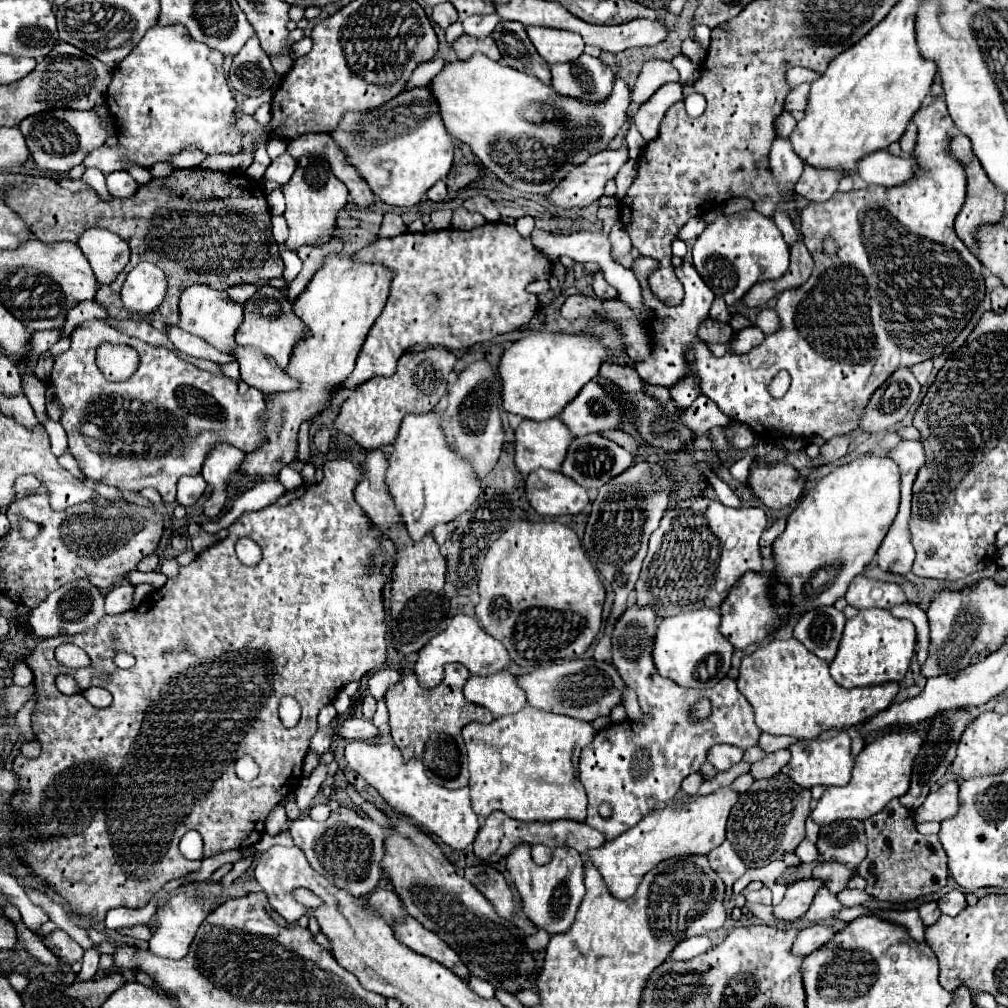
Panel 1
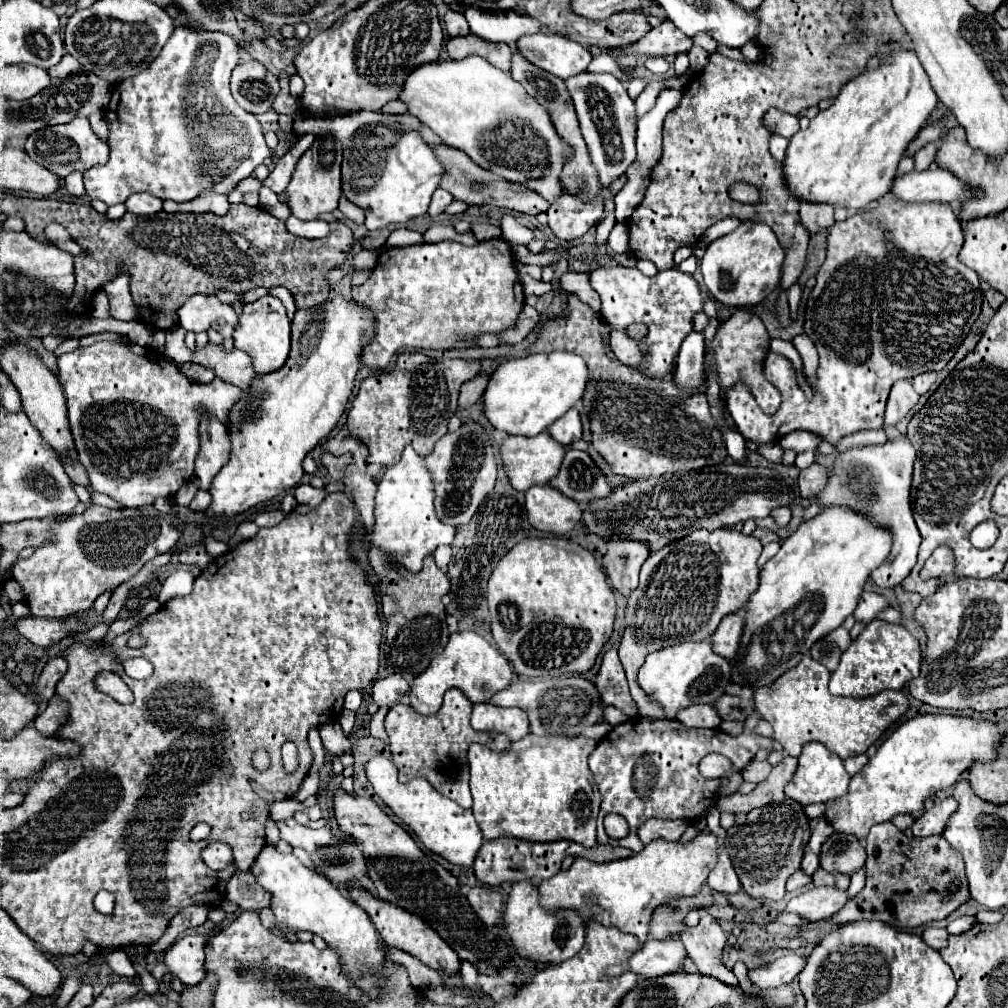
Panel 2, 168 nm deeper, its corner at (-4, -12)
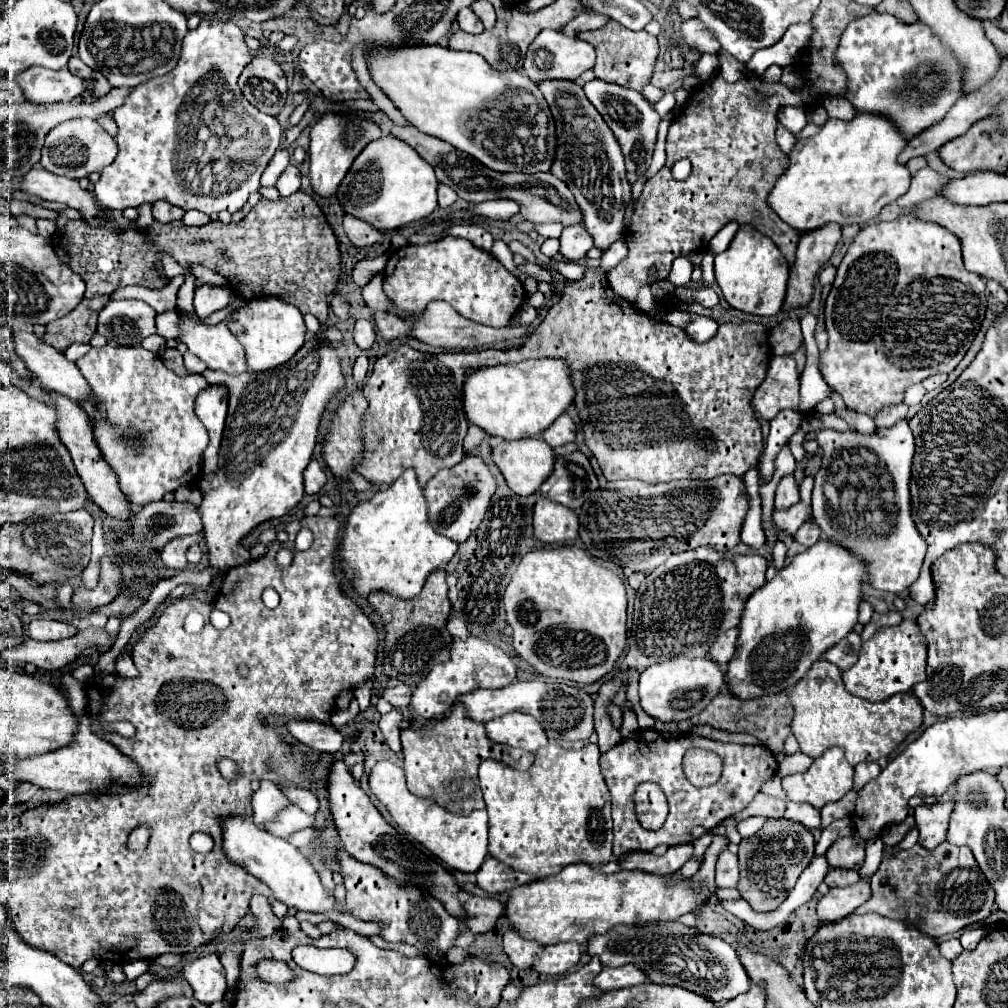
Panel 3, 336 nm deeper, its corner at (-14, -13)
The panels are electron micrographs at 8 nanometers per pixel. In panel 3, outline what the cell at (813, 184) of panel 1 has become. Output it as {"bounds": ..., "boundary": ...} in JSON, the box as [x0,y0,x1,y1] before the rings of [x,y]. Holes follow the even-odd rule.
{"bounds":[784,224,842,310],"boundary":[[[826,224],[822,228],[808,230],[800,236],[796,250],[796,266],[790,270],[784,310],[798,308],[810,302],[814,292],[812,282],[822,264],[828,262],[828,258],[832,256],[840,236],[842,236],[840,224]]]}

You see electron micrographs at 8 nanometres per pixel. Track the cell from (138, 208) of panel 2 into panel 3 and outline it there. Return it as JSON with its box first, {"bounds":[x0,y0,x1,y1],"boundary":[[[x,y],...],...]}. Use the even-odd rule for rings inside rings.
{"bounds":[152,200,184,222],"boundary":[[[158,200],[152,204],[152,214],[158,222],[172,222],[172,220],[180,220],[184,210],[182,208],[176,208],[164,200]]]}

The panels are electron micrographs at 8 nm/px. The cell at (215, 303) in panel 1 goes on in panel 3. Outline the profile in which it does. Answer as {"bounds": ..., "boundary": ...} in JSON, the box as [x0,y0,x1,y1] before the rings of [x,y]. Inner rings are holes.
{"bounds":[194,286,228,316],"boundary":[[[196,286],[196,296],[194,296],[194,310],[198,316],[210,316],[222,308],[228,306],[228,288],[216,288],[216,286]]]}

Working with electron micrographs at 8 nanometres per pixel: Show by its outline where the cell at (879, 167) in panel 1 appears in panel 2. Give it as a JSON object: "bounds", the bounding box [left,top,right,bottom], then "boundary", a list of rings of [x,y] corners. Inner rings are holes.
{"bounds":[892,169,984,207],"boundary":[[[926,169],[898,175],[892,185],[892,195],[910,203],[946,203],[960,207],[970,199],[978,199],[984,193],[954,177],[946,169]]]}

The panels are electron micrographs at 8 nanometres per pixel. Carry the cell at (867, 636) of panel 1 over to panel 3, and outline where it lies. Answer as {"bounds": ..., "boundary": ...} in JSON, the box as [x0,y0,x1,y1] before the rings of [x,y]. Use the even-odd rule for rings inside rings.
{"bounds":[842,620,926,702],"boundary":[[[902,620],[898,626],[880,628],[870,640],[862,644],[858,662],[842,674],[844,686],[850,694],[882,702],[898,692],[910,692],[914,684],[926,678],[926,638],[920,634],[918,624]]]}

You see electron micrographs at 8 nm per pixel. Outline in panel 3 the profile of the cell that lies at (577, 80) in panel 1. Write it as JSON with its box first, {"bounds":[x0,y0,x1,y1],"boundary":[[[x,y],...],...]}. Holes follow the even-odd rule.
{"bounds":[584,78,660,174],"boundary":[[[598,78],[584,84],[584,94],[592,102],[592,106],[600,112],[604,122],[610,126],[614,138],[618,140],[624,162],[626,162],[626,170],[638,172],[638,174],[648,170],[652,162],[652,152],[654,152],[656,132],[658,132],[658,122],[660,122],[660,116],[656,114],[652,104],[640,92],[632,88],[624,88],[612,82],[602,82]]]}

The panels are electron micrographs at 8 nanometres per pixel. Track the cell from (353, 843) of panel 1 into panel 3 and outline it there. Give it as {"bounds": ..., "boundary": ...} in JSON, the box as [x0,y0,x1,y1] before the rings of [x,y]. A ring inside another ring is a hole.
{"bounds":[268,806,308,838],"boundary":[[[288,806],[284,808],[274,822],[268,824],[268,832],[280,838],[288,838],[304,828],[308,828],[308,814],[304,814],[298,806]]]}

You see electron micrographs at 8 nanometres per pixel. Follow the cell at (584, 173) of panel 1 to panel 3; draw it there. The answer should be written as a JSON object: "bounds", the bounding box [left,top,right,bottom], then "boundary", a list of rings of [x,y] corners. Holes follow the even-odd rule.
{"bounds":[560,224,594,262],"boundary":[[[574,224],[574,226],[566,226],[562,230],[560,236],[560,252],[576,262],[580,258],[586,256],[586,252],[594,246],[594,238],[588,234],[588,230],[582,224]]]}

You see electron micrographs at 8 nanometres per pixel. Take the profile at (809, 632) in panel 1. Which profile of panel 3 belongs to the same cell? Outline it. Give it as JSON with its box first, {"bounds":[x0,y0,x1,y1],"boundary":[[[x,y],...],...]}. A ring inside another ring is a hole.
{"bounds":[824,632,862,672],"boundary":[[[850,632],[840,644],[832,646],[824,658],[832,664],[836,664],[842,672],[846,672],[850,666],[856,664],[858,660],[858,654],[860,654],[860,646],[862,646],[862,640],[860,640],[860,634],[856,632]]]}

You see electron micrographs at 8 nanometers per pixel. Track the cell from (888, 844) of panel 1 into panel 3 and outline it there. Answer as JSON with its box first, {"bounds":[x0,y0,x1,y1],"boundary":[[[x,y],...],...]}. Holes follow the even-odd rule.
{"bounds":[854,842,994,938],"boundary":[[[942,842],[936,850],[928,850],[920,844],[896,854],[884,850],[880,870],[872,876],[870,886],[870,900],[858,906],[854,914],[876,912],[906,922],[932,938],[954,934],[964,926],[980,922],[988,918],[994,908],[994,890],[978,868],[972,850],[950,842]]]}

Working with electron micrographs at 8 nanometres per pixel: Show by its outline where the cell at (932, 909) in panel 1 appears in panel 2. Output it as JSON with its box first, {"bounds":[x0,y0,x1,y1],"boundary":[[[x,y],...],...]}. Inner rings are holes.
{"bounds":[922,927,948,951],"boundary":[[[928,927],[928,929],[924,931],[922,939],[926,941],[928,947],[940,951],[940,949],[944,949],[944,947],[948,945],[948,931],[942,929],[942,927]]]}

